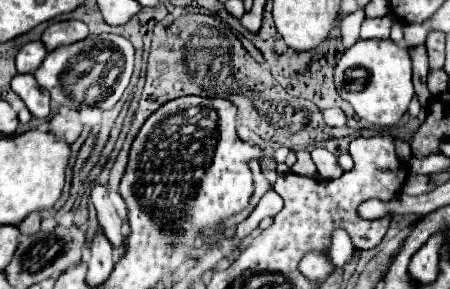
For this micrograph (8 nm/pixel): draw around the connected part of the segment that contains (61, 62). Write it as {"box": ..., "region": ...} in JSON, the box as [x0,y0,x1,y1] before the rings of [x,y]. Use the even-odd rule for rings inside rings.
{"box":[34,33,134,109],"region":[[[104,33],[102,39],[86,37],[78,43],[58,47],[56,51],[48,53],[44,63],[36,69],[34,77],[46,91],[50,91],[52,101],[56,101],[60,105],[76,109],[78,105],[82,105],[86,101],[96,103],[96,97],[92,97],[92,95],[98,93],[98,107],[110,109],[118,103],[124,89],[128,87],[130,77],[132,77],[132,69],[134,69],[134,47],[132,47],[132,43],[124,37],[120,37],[120,35]],[[96,63],[98,63],[98,85],[90,85],[86,91],[80,91],[78,81],[84,75],[88,75],[94,69]]]}

